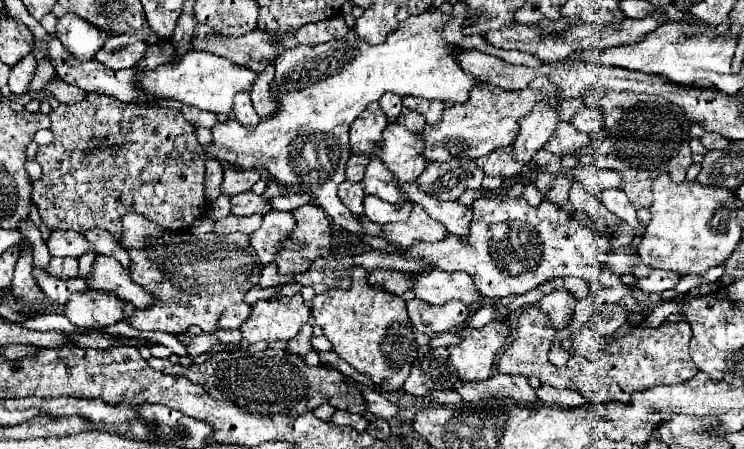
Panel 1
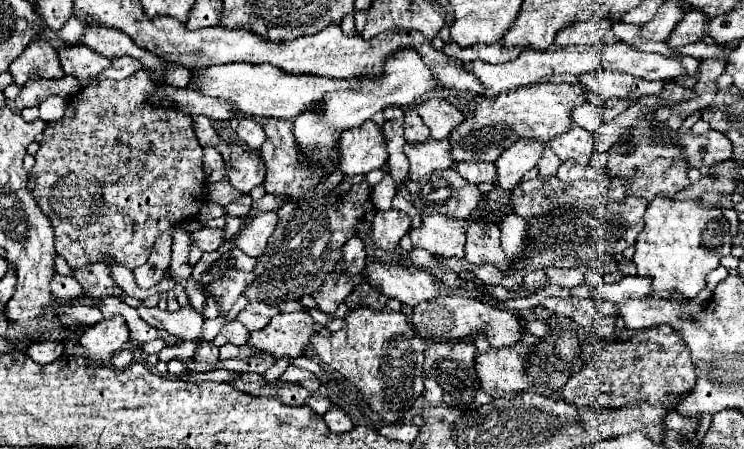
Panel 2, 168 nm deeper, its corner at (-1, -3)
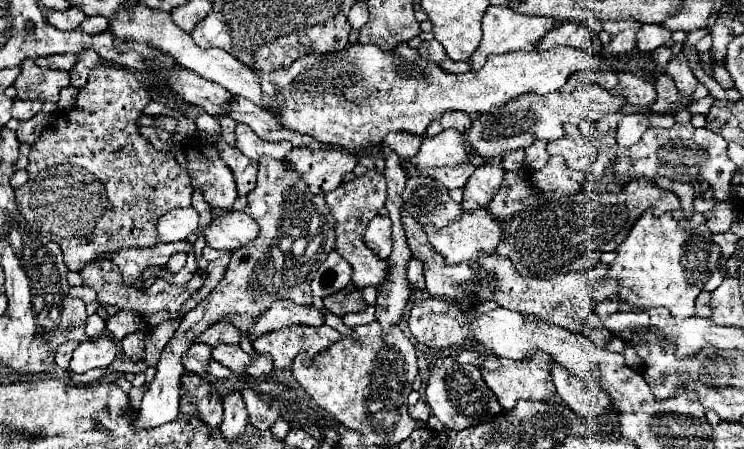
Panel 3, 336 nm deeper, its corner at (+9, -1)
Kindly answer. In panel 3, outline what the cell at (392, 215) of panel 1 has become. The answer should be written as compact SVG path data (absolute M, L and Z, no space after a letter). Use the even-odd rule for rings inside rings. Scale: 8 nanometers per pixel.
M376 216L368 222L364 232L364 242L378 258L388 258L392 254L392 226L388 216Z

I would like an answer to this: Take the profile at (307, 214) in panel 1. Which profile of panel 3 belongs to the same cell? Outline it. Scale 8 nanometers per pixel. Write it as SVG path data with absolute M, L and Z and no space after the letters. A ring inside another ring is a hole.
M260 160L258 184L252 192L248 192L248 206L244 208L244 212L250 214L260 224L260 236L256 240L252 240L250 244L246 244L244 248L238 248L236 252L232 252L230 266L228 266L224 278L218 282L218 286L210 292L210 296L206 300L202 300L192 312L188 312L182 318L178 332L174 334L174 338L168 342L168 346L164 348L164 352L160 356L154 382L144 392L142 406L140 406L140 418L136 422L136 428L160 426L164 422L172 422L178 416L180 376L182 376L182 362L180 360L182 360L182 354L188 350L188 346L194 342L194 334L198 334L206 326L214 324L222 316L228 316L232 320L236 318L236 322L238 322L236 326L240 330L246 330L248 324L256 316L260 316L274 300L280 300L280 298L292 300L292 302L302 304L302 306L312 304L312 290L310 290L308 282L312 282L312 274L316 274L316 270L324 264L328 252L332 252L334 244L336 244L336 240L334 240L336 238L334 218L332 218L332 214L328 214L324 194L312 194L308 190L308 186L304 186L304 180L300 178L300 174L296 174L296 170L292 170L284 160Z

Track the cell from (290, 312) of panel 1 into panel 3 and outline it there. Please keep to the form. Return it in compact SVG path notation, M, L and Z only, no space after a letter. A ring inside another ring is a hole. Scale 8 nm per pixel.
M286 326L284 330L274 330L262 334L252 342L256 354L270 354L274 368L288 368L290 362L298 356L300 350L306 350L310 356L332 346L340 334L330 326Z

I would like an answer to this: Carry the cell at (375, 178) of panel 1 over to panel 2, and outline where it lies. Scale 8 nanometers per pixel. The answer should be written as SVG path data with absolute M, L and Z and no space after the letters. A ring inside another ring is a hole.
M400 184L400 190L398 190L398 194L394 196L394 208L396 208L396 210L402 210L402 212L406 212L406 214L410 216L412 228L420 228L420 226L422 226L420 212L412 206L410 196L408 196L408 192L406 192L406 184Z

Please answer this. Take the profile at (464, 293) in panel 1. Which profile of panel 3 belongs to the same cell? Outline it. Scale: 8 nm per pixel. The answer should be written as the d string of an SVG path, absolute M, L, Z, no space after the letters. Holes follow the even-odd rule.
M368 170L366 176L362 178L354 178L352 182L346 182L346 184L340 184L336 190L328 192L326 194L326 202L330 206L330 212L336 220L336 250L338 254L342 254L354 274L352 274L352 282L356 288L380 288L386 280L388 280L388 260L380 260L362 240L362 234L364 234L364 226L368 224L368 220L372 220L372 216L376 216L378 208L384 206L386 202L386 182L384 182L384 176L378 172L378 170Z

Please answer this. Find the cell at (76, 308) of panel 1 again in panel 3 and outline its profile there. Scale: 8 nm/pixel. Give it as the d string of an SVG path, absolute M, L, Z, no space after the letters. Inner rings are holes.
M100 334L92 340L80 342L72 354L70 370L74 370L76 374L84 374L86 370L92 370L92 368L110 366L116 358L116 350L118 350L118 344L110 334Z

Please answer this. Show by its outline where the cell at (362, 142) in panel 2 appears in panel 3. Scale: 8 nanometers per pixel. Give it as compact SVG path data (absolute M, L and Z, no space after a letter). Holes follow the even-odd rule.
M294 148L284 162L300 172L310 192L320 194L336 190L344 174L352 172L360 164L360 158L342 148Z

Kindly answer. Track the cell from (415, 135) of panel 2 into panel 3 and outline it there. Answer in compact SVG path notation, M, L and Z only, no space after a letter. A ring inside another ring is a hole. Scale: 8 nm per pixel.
M392 132L386 136L384 140L398 156L402 158L410 158L412 154L418 152L422 138L416 138L416 134L404 134L404 132Z

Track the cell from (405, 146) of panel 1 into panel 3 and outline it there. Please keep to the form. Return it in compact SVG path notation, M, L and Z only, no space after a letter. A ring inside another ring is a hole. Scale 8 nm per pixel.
M442 130L434 138L424 138L416 156L408 162L416 166L416 170L424 172L438 166L458 166L470 162L472 150L466 148L464 138L458 130Z

